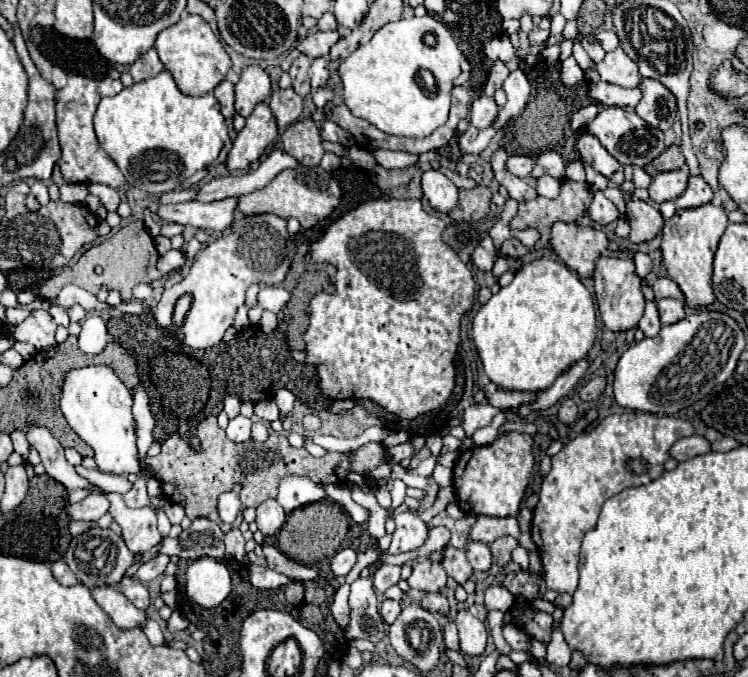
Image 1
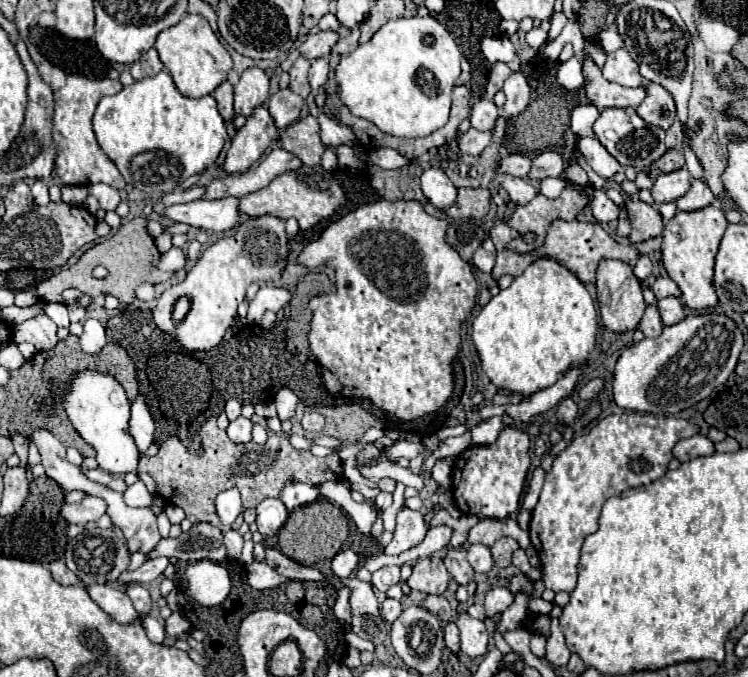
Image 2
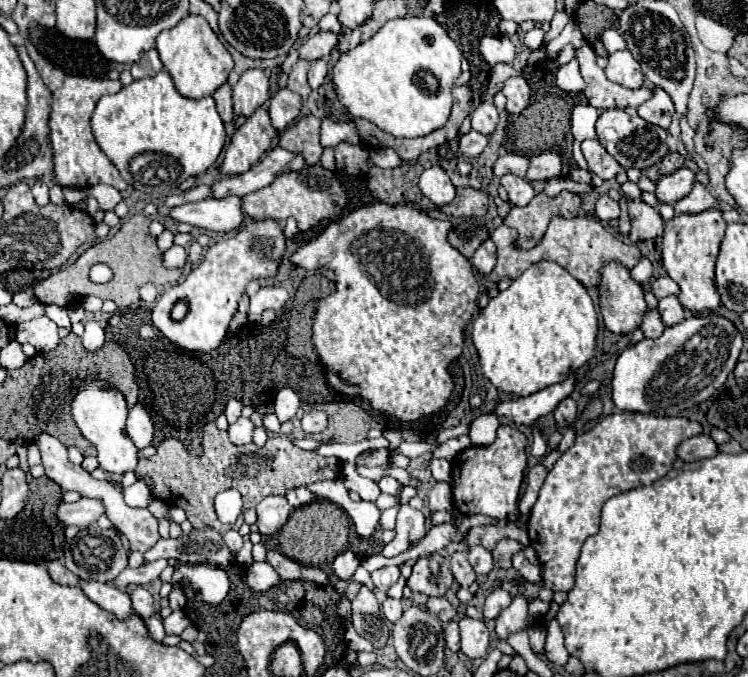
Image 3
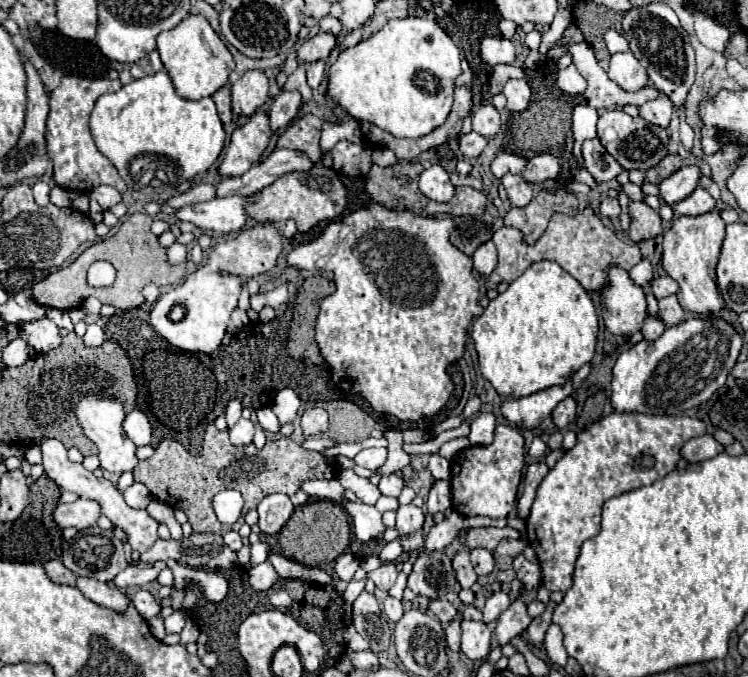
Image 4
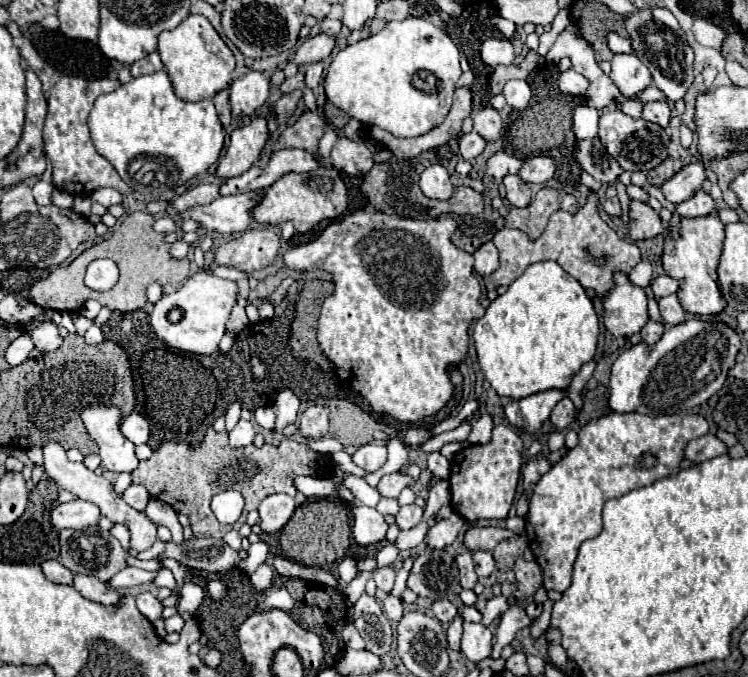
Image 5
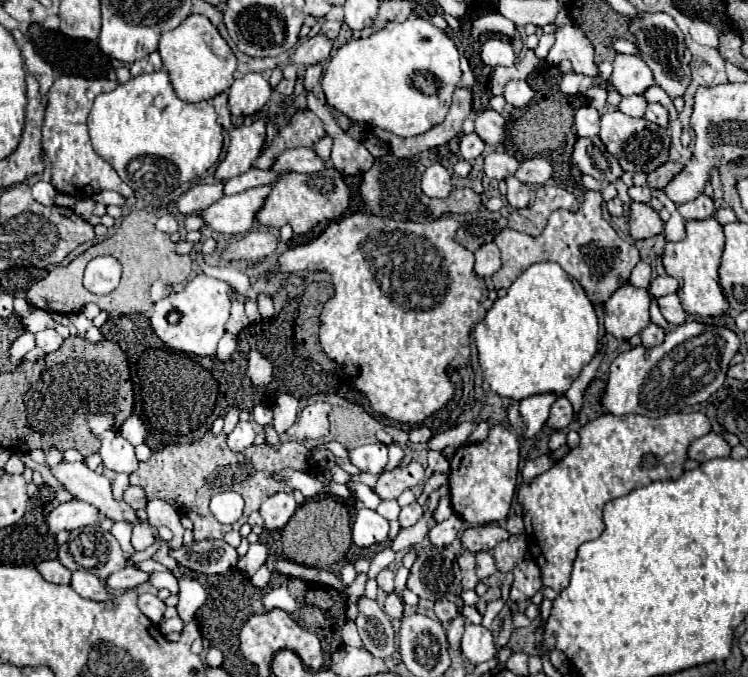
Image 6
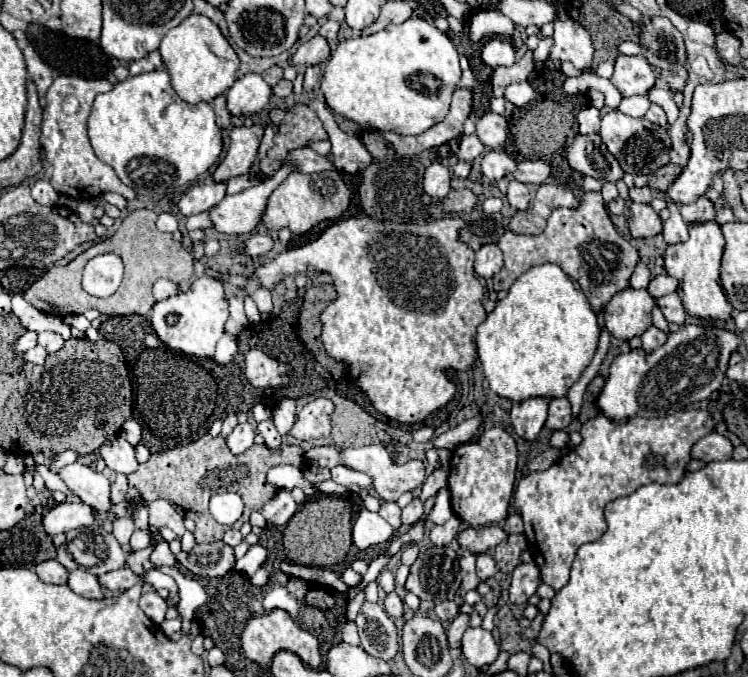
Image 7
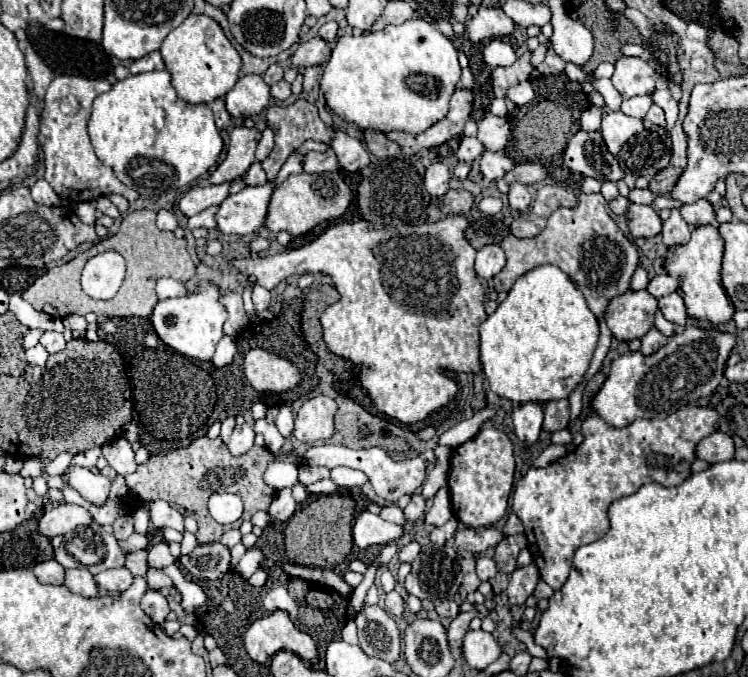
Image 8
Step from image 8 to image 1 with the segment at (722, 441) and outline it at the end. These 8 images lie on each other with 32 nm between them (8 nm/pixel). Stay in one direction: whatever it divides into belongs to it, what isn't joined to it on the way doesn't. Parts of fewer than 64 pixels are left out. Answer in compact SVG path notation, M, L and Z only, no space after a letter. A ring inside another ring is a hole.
M704 436L680 438L680 440L670 448L672 458L676 458L678 462L684 462L684 460L690 460L690 458L694 458L694 456L708 454L708 452L712 452L712 450L710 450L710 442L708 442Z

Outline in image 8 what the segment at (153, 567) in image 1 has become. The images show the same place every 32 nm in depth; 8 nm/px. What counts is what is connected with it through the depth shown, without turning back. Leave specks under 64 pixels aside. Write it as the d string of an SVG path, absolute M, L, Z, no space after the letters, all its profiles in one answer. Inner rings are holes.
M128 568L104 570L104 572L94 576L94 582L104 592L122 592L122 590L126 590L132 584L132 574L130 574Z

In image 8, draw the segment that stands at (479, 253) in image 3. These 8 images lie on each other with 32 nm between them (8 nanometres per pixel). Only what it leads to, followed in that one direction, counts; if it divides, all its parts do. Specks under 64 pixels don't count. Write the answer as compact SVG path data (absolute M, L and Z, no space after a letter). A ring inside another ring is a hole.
M488 244L482 250L478 250L478 256L476 256L476 272L478 272L478 276L490 280L504 266L506 266L506 254L498 244Z

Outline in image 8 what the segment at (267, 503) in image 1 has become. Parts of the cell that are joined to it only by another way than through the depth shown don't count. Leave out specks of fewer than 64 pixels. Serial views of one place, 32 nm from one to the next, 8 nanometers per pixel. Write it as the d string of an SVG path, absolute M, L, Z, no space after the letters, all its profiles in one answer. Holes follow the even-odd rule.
M284 488L284 490L280 490L280 492L274 496L272 504L268 506L268 514L270 514L272 522L284 522L284 520L288 520L288 518L294 514L294 508L296 508L296 502L294 502L294 498L292 498L292 490L288 492L288 490Z

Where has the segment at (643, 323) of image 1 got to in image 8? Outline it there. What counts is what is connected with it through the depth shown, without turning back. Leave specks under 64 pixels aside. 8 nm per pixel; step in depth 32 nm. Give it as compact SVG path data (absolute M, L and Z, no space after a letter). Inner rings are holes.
M652 328L652 330L642 338L642 348L640 348L640 352L642 352L644 356L650 356L650 354L654 354L658 348L662 348L664 344L668 344L668 338L662 336L656 328Z

